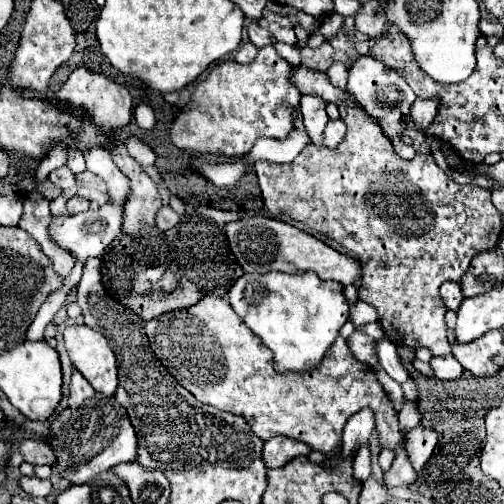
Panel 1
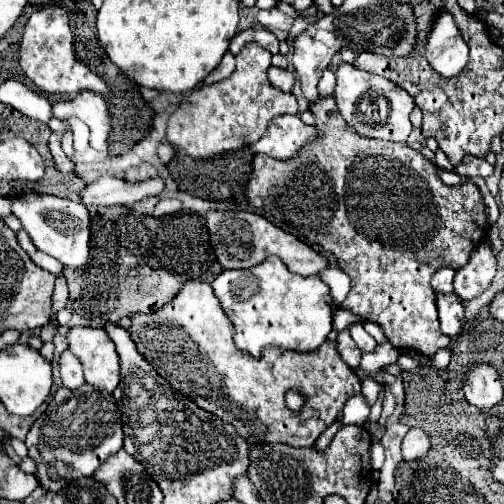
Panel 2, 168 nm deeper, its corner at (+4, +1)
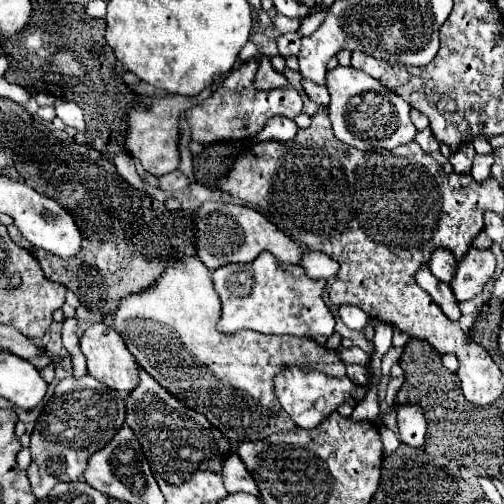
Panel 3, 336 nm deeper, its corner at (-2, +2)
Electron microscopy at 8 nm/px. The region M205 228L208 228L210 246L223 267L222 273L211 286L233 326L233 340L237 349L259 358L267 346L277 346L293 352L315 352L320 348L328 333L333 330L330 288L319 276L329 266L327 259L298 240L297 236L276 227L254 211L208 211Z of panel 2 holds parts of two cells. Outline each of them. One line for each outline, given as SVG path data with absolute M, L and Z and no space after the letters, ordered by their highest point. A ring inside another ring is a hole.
M208 211L205 228L208 228L210 246L223 270L250 269L268 256L278 256L291 273L303 276L319 275L329 266L327 259L315 249L254 211Z
M268 256L250 269L223 270L211 286L233 326L234 345L254 357L259 358L263 348L267 346L277 346L293 352L315 352L333 330L333 314L330 307L333 300L328 284L319 275L303 276L291 273L278 256Z

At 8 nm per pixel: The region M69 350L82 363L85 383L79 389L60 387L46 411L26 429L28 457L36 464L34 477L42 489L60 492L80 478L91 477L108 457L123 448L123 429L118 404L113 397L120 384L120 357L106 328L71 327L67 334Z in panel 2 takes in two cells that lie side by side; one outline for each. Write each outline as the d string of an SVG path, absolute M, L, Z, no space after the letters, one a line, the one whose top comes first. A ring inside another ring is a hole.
M71 327L67 334L69 350L82 363L85 382L108 393L120 384L120 357L106 328Z
M85 382L79 389L60 387L46 411L26 429L28 457L36 464L34 477L42 489L60 492L80 478L91 477L108 457L123 448L121 414L113 393Z

